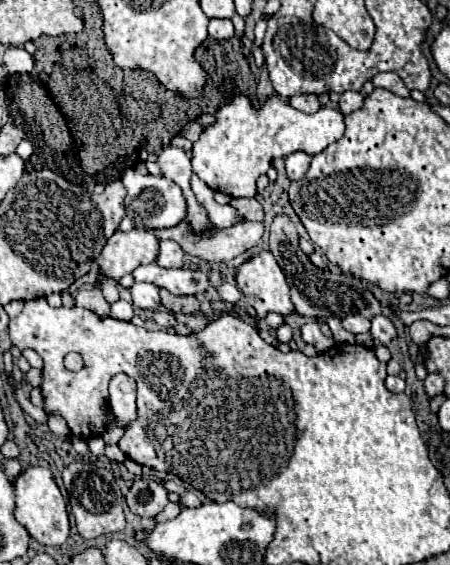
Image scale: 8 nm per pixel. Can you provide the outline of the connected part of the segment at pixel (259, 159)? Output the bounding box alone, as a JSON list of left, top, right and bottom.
[191,95,345,197]

